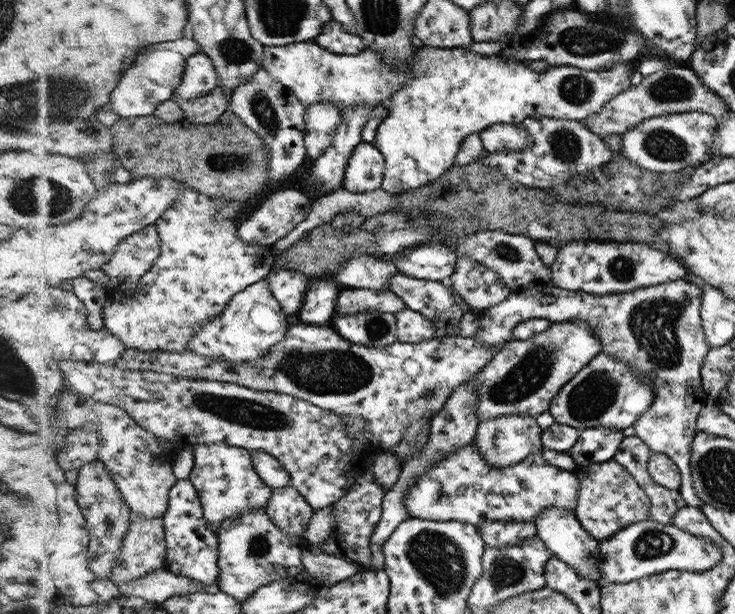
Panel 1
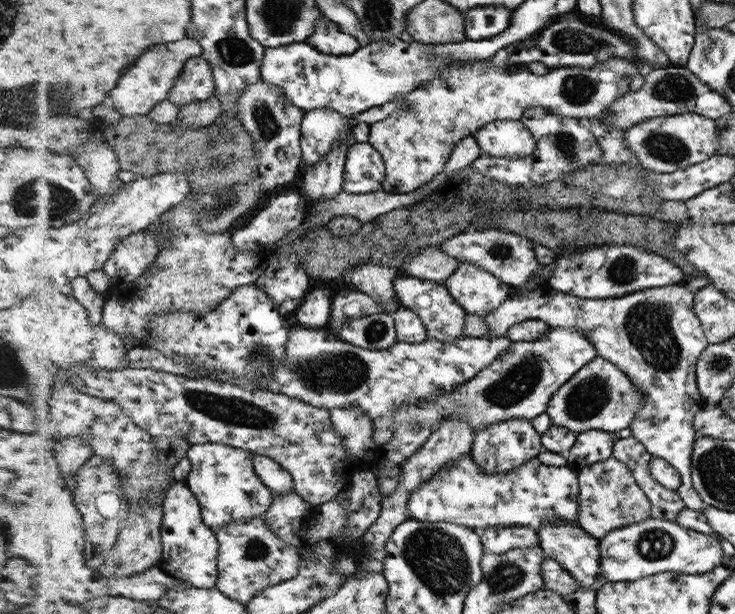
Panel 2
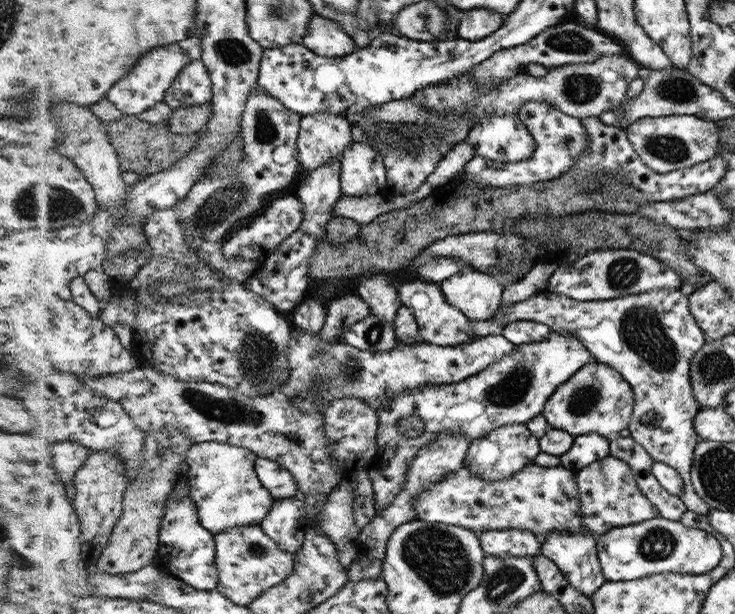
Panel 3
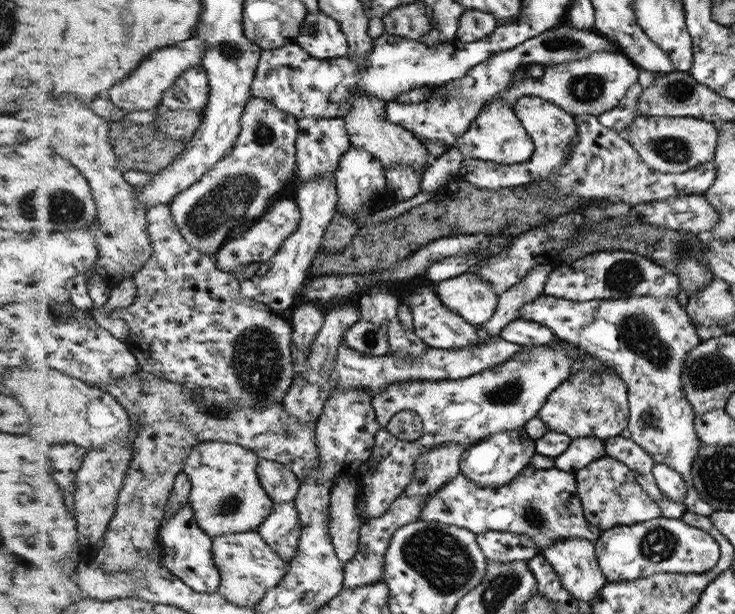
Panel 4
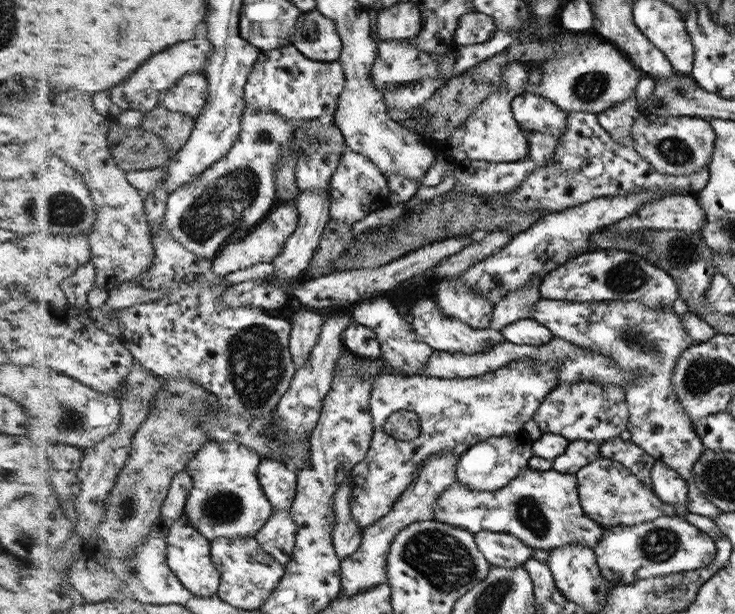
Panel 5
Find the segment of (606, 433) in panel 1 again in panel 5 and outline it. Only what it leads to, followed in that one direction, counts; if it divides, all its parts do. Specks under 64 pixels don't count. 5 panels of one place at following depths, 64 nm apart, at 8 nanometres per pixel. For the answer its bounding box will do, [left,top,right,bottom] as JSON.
[553,440,601,475]

